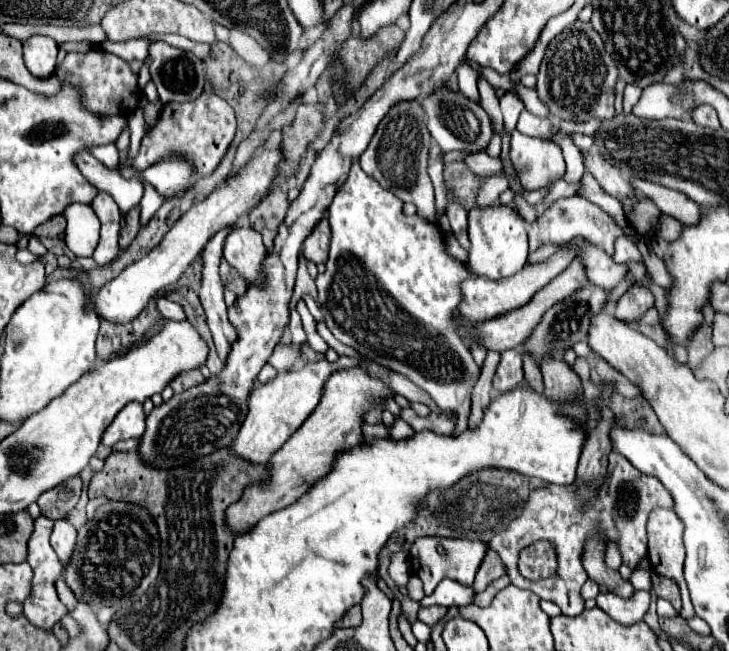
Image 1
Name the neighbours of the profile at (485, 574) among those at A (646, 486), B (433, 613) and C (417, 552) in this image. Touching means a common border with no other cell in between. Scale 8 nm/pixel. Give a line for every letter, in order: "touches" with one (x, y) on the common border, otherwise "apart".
A: touches (499, 556)
B: apart
C: touches (479, 566)

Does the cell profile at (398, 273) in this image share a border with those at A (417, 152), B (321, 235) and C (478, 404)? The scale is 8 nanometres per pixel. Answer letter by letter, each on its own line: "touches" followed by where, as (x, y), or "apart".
A: touches (379, 182)
B: touches (330, 238)
C: touches (470, 398)

